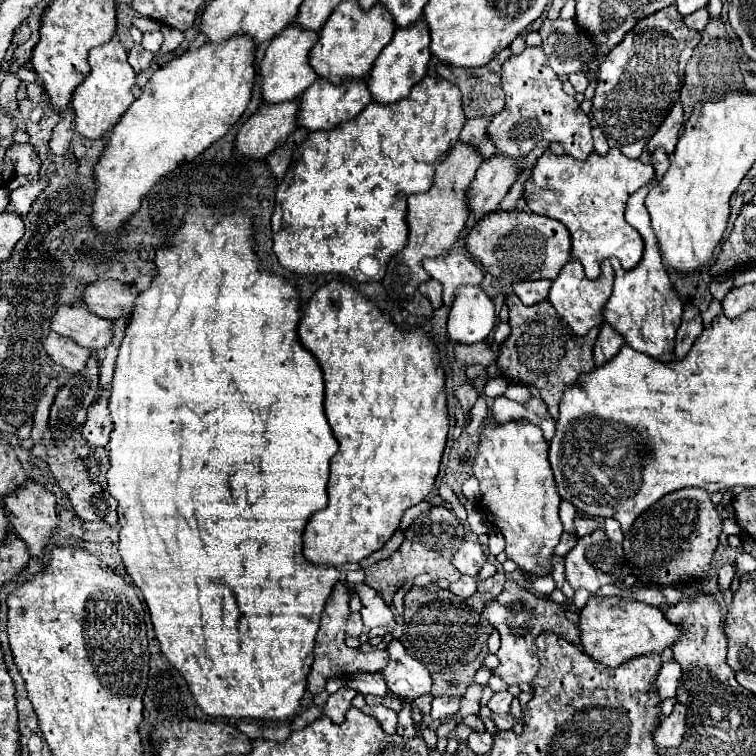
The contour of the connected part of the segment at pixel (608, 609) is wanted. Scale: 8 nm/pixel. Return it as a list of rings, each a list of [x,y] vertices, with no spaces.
[[[590,596],[586,606],[580,610],[580,640],[586,654],[594,660],[616,668],[630,658],[642,654],[660,654],[664,648],[674,646],[684,634],[684,624],[672,624],[664,612],[646,602],[628,602],[618,596]]]

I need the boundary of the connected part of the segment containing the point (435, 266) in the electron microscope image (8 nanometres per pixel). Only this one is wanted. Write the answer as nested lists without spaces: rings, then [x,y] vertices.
[[[450,252],[446,258],[426,258],[422,262],[424,270],[444,286],[444,304],[452,304],[456,290],[464,284],[478,286],[484,280],[484,270],[470,254]]]

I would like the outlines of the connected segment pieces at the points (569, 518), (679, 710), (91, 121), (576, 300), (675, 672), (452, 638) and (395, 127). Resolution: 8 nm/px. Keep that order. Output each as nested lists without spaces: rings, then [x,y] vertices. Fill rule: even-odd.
[[[562,500],[562,504],[560,504],[560,518],[562,518],[564,530],[571,534],[575,534],[574,524],[572,524],[574,522],[574,516],[576,516],[574,504],[570,504],[568,500]]]
[[[676,704],[672,714],[668,718],[664,718],[662,724],[654,732],[656,746],[668,748],[668,746],[680,746],[682,744],[684,724],[686,724],[684,716],[686,716],[686,706],[684,704]]]
[[[116,38],[90,50],[90,74],[80,84],[80,88],[72,96],[72,106],[76,114],[76,130],[90,140],[102,138],[108,134],[108,130],[114,128],[114,124],[120,120],[120,116],[128,110],[128,106],[136,100],[132,94],[132,86],[136,84],[136,72],[128,64],[126,50],[122,42]]]
[[[574,260],[574,262],[568,262],[560,270],[558,278],[552,282],[548,300],[556,308],[556,312],[566,320],[566,324],[572,328],[572,332],[576,336],[584,336],[590,328],[602,324],[602,308],[612,294],[612,284],[614,284],[614,270],[612,270],[610,262],[602,262],[602,274],[596,280],[588,280],[584,276],[580,262]]]
[[[674,660],[668,662],[668,664],[664,664],[662,670],[660,670],[660,674],[658,674],[658,678],[656,678],[658,696],[660,696],[662,702],[676,696],[678,680],[680,680],[680,666]]]
[[[496,572],[494,576],[478,582],[478,590],[470,598],[456,598],[450,590],[440,588],[438,584],[428,584],[426,588],[414,588],[406,596],[404,610],[404,634],[400,642],[406,652],[422,662],[432,674],[432,696],[452,696],[462,694],[466,686],[474,682],[474,674],[480,668],[482,660],[490,654],[486,640],[492,634],[492,626],[482,618],[482,608],[496,594],[502,592],[506,584],[504,572]],[[456,682],[458,690],[450,690],[448,686]]]
[[[426,76],[410,90],[410,94],[406,98],[402,98],[400,102],[396,102],[392,106],[376,106],[376,102],[370,102],[370,106],[364,108],[356,118],[336,126],[334,130],[310,132],[308,138],[296,150],[294,164],[292,164],[292,182],[290,182],[290,186],[284,192],[278,190],[278,194],[276,194],[276,212],[272,214],[272,234],[274,234],[274,254],[276,254],[278,262],[286,270],[290,270],[294,274],[302,274],[302,276],[342,274],[358,282],[382,280],[392,256],[400,252],[404,248],[404,244],[406,244],[406,236],[408,236],[408,228],[406,228],[406,198],[410,194],[414,194],[414,192],[430,190],[434,170],[442,162],[442,158],[450,152],[452,142],[460,134],[460,126],[464,126],[464,120],[466,120],[466,116],[462,112],[462,98],[460,98],[458,86],[454,86],[452,82],[448,82],[444,78]]]

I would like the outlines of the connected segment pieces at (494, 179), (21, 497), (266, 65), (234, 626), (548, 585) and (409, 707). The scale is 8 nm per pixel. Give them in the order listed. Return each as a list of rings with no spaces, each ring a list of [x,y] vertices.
[[[540,142],[540,146],[536,146],[536,150],[528,154],[526,162],[508,162],[508,158],[500,158],[500,156],[492,156],[484,160],[466,192],[468,194],[466,204],[472,218],[480,220],[490,212],[496,212],[498,204],[508,194],[510,186],[516,182],[520,172],[536,164],[538,156],[542,156],[546,148],[548,142]]]
[[[28,480],[28,484],[24,488],[20,488],[18,492],[14,492],[12,496],[8,496],[8,500],[4,500],[4,504],[6,504],[8,518],[12,522],[16,538],[24,540],[28,550],[30,550],[30,556],[40,560],[44,548],[50,542],[52,530],[58,528],[58,514],[56,514],[56,498],[54,498],[54,494],[50,494],[46,488],[42,488],[34,480]]]
[[[290,24],[268,44],[266,56],[260,64],[260,92],[264,104],[282,104],[296,100],[316,80],[316,74],[312,74],[312,68],[308,66],[308,50],[316,44],[316,38],[318,34],[304,34],[304,30],[296,30],[296,24]]]
[[[192,198],[192,210],[188,212],[188,218],[184,218],[184,226],[180,226],[180,234],[174,234],[170,240],[170,246],[156,250],[154,256],[154,264],[158,268],[158,276],[154,278],[152,286],[144,292],[140,292],[140,296],[136,298],[136,310],[130,318],[130,326],[126,328],[124,340],[118,348],[118,358],[116,358],[116,370],[114,370],[114,380],[112,380],[112,388],[110,388],[110,402],[108,402],[108,410],[114,422],[114,430],[110,434],[110,444],[108,444],[108,458],[110,458],[110,468],[108,468],[108,492],[118,500],[118,522],[120,522],[120,556],[126,568],[126,574],[130,576],[130,580],[142,590],[142,596],[148,604],[150,616],[152,616],[152,624],[154,624],[154,632],[156,638],[160,640],[160,648],[162,654],[166,656],[166,660],[184,676],[184,680],[188,682],[188,690],[194,696],[196,704],[212,718],[256,718],[256,720],[274,720],[274,722],[286,722],[290,718],[294,718],[300,712],[300,700],[306,692],[306,684],[308,684],[308,674],[312,668],[312,660],[314,660],[314,644],[316,644],[316,634],[320,628],[320,616],[324,612],[326,600],[332,594],[332,588],[336,586],[336,582],[340,580],[340,572],[336,568],[318,568],[314,564],[308,564],[308,560],[302,554],[302,534],[304,534],[304,526],[308,522],[308,518],[316,512],[322,510],[328,502],[326,496],[326,482],[328,482],[328,472],[330,472],[330,460],[332,456],[338,452],[338,442],[332,436],[330,424],[326,420],[324,408],[322,408],[322,400],[324,400],[324,380],[322,380],[322,370],[316,362],[316,358],[302,348],[302,344],[298,342],[298,334],[296,334],[296,326],[298,326],[298,292],[292,286],[292,282],[278,278],[276,274],[266,272],[260,264],[258,258],[254,254],[254,240],[252,240],[252,216],[244,214],[244,212],[236,212],[236,214],[222,214],[218,210],[212,210],[208,206],[202,204],[200,198]]]
[[[551,575],[537,578],[533,581],[534,588],[542,593],[549,595],[555,589],[555,582]]]
[[[404,700],[404,702],[402,702],[402,710],[398,712],[398,734],[400,734],[400,736],[412,738],[412,736],[416,734],[416,730],[414,730],[414,720],[412,720],[412,710],[414,710],[412,700]]]

